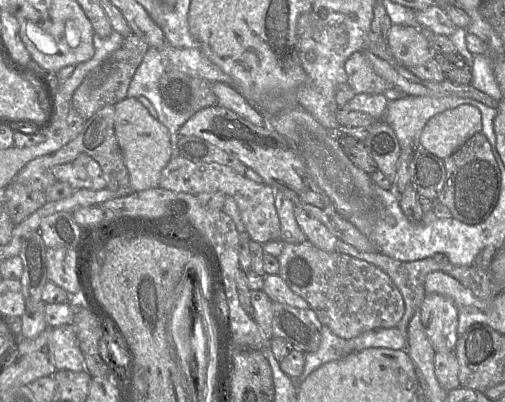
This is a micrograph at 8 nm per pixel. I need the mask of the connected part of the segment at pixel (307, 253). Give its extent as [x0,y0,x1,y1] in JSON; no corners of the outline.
[277,239,405,339]

